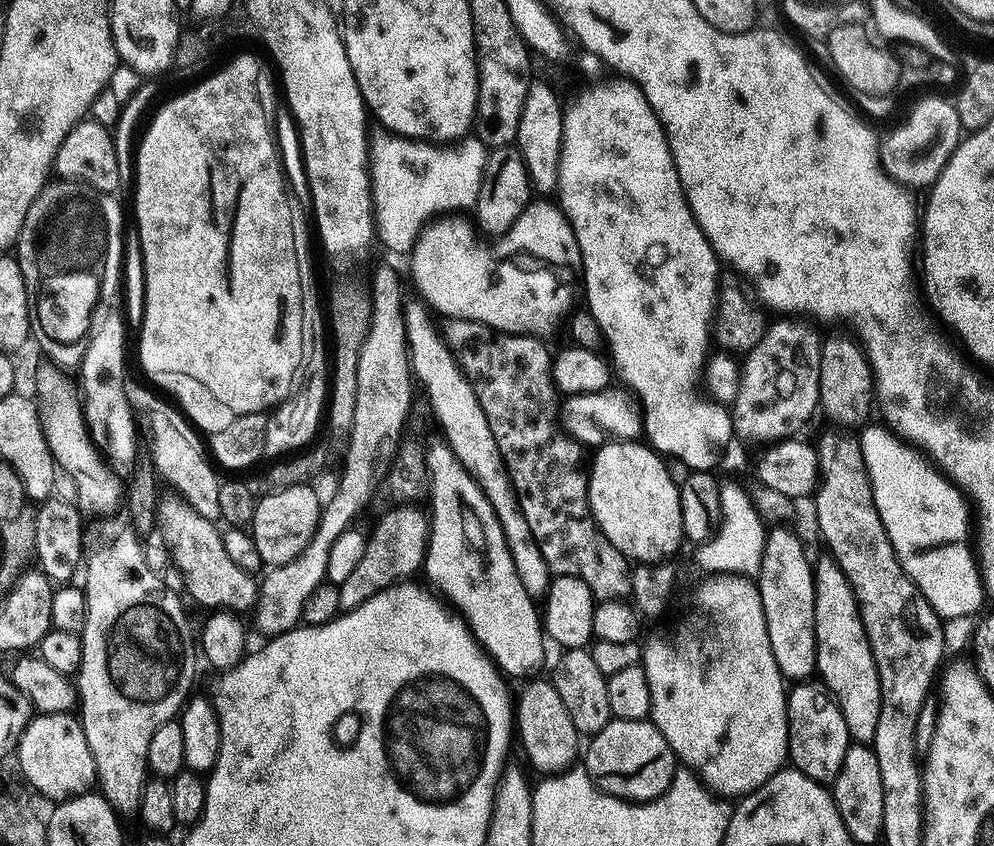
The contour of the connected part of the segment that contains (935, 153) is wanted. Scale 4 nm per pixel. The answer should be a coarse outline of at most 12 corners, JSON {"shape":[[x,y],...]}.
{"shape":[[928,96],[880,144],[885,172],[927,189],[960,145],[951,99]]}

